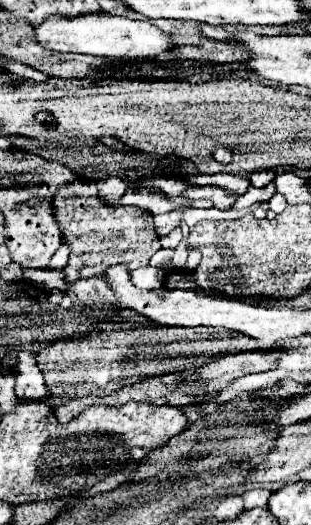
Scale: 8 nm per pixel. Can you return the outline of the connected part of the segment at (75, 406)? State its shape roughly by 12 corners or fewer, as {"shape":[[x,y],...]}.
{"shape":[[70,399],[56,407],[62,423],[74,419],[88,405],[106,403],[108,399]]}

